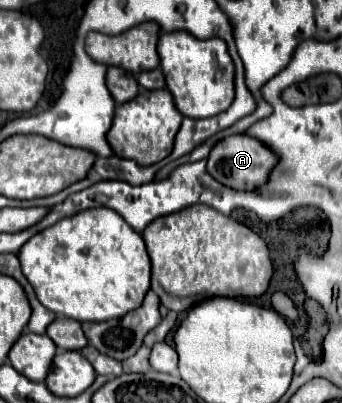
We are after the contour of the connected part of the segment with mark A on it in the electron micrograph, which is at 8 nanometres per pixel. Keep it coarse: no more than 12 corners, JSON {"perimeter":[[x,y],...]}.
{"perimeter":[[250,135],[218,141],[208,173],[236,191],[268,183],[276,153]]}

